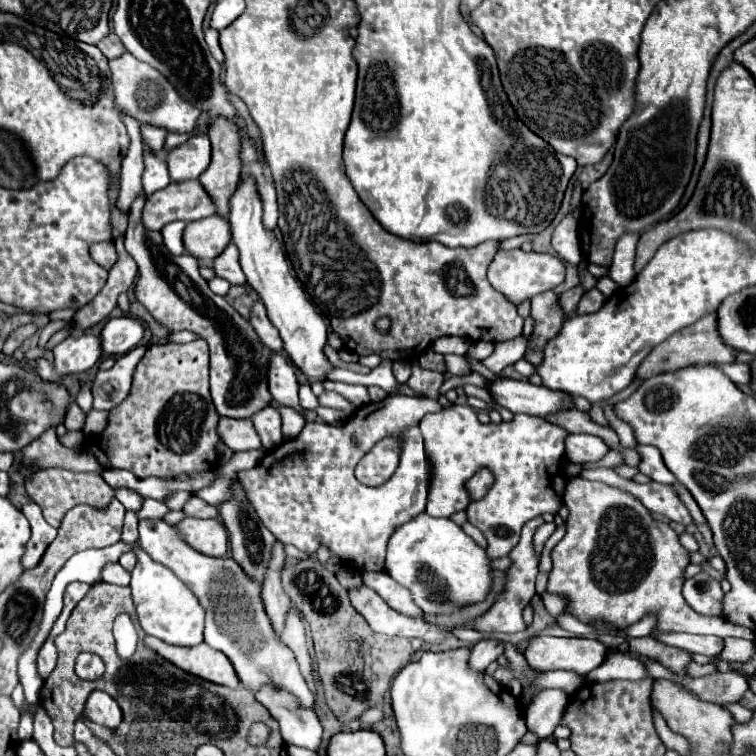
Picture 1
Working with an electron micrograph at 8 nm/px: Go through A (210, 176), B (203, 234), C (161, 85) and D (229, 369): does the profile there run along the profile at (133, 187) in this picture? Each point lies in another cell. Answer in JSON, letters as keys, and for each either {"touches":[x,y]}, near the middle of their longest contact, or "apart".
{"A":"apart","B":"apart","C":{"touches":[132,117]},"D":{"touches":[133,201]}}

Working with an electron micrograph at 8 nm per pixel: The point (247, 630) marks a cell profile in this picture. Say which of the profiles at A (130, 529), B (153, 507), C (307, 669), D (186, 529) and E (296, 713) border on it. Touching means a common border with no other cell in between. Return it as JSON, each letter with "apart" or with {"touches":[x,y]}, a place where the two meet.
{"A":{"touches":[138,532]},"B":{"touches":[151,518]},"C":{"touches":[297,663]},"D":{"touches":[195,548]},"E":{"touches":[288,692]}}

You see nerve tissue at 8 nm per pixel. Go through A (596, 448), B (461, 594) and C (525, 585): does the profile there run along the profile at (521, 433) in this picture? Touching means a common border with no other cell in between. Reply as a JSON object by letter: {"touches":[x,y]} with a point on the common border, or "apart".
{"A":{"touches":[565,445]},"B":{"touches":[436,516]},"C":{"touches":[521,530]}}

